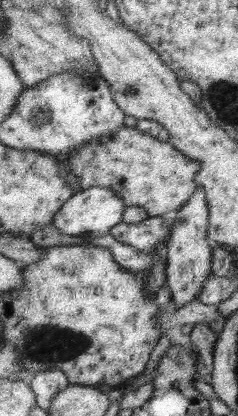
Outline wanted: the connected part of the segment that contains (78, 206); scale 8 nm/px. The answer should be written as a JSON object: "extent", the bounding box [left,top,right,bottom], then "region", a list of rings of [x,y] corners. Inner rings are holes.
{"extent":[54,187,126,236],"region":[[[93,187],[75,192],[54,217],[54,225],[60,232],[70,236],[102,236],[112,232],[112,228],[123,223],[126,204],[115,191],[103,187]]]}

